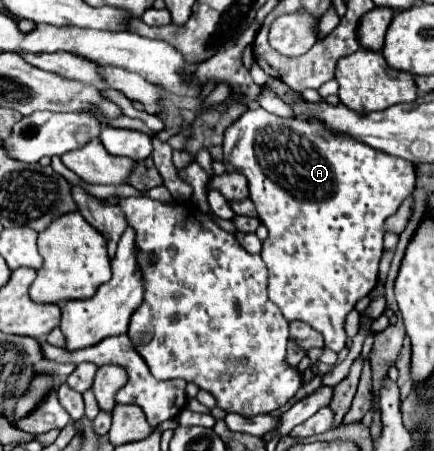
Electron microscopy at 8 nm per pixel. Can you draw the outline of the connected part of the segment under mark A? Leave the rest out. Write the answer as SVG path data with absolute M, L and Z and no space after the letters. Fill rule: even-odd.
M263 107L247 109L233 125L229 125L225 129L223 153L225 153L225 157L223 157L225 171L227 173L235 173L237 171L237 173L247 177L249 197L255 203L259 221L269 231L267 239L263 241L263 249L261 249L261 259L265 261L265 265L269 269L269 299L281 309L281 313L285 315L287 321L299 319L299 321L309 323L313 329L317 329L325 337L325 347L335 351L335 353L339 353L345 347L345 341L347 341L347 333L345 333L345 317L347 317L347 313L355 307L355 303L361 297L369 295L375 289L375 285L377 285L377 267L379 267L379 259L381 259L381 253L383 253L383 235L385 235L383 221L401 207L401 203L407 199L407 195L413 193L413 187L415 187L415 167L413 167L413 163L407 163L407 159L385 155L383 151L367 147L365 143L355 141L355 139L351 139L345 133L335 133L335 131L327 129L325 123L321 123L315 117L283 119L283 117L277 117L277 115L269 113L269 111L265 111Z

